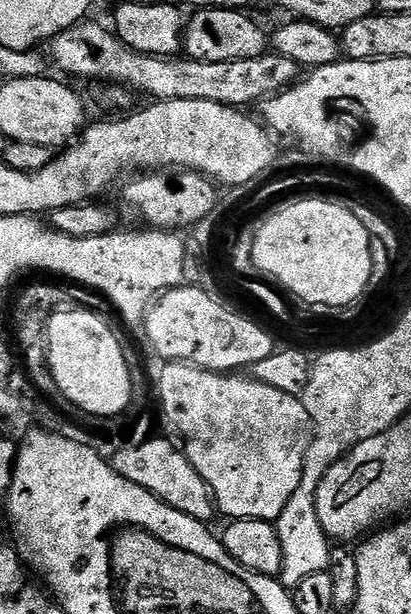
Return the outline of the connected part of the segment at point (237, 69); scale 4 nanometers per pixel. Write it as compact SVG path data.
M91 22L74 23L50 40L50 62L54 66L56 63L67 75L107 79L103 81L111 85L136 87L152 95L150 98L155 101L217 101L226 107L247 109L250 103L262 105L274 95L294 87L301 78L301 68L296 63L274 53L250 58L249 61L197 61L186 57L146 55L129 49L114 30L107 28L106 31L101 24Z

